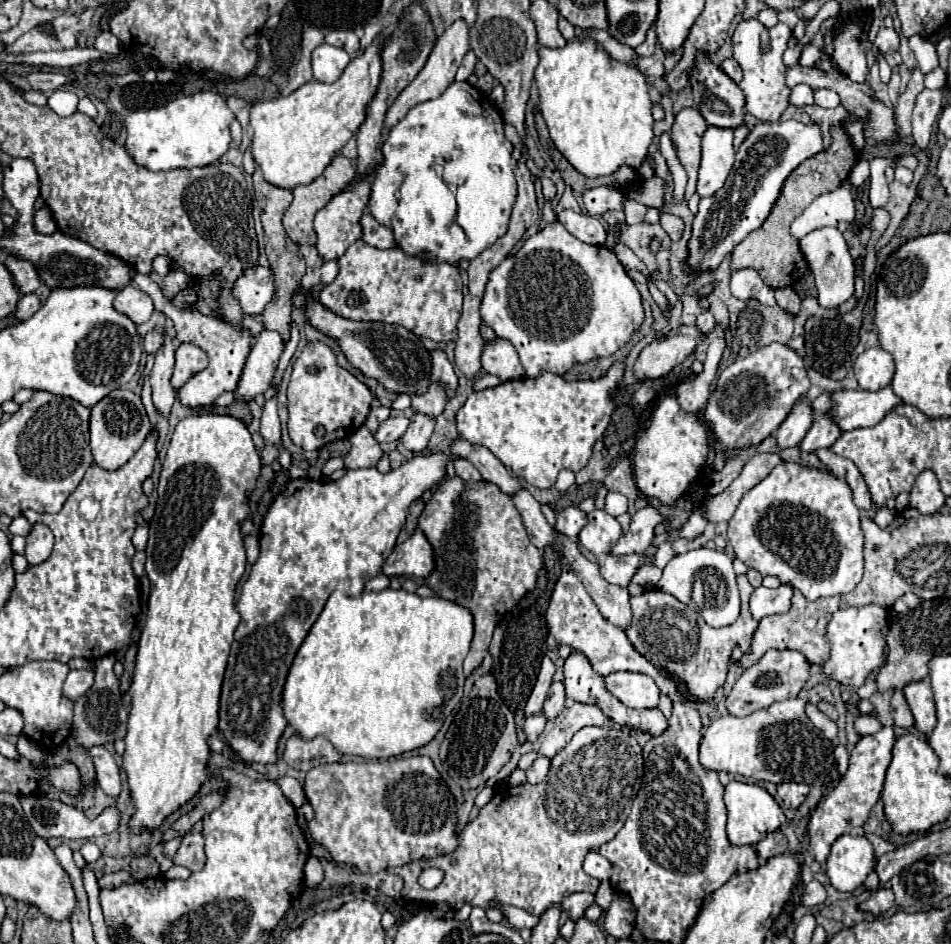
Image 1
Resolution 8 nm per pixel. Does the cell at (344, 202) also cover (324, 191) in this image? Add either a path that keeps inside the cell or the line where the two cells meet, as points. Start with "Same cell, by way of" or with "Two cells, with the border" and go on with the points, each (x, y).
Two cells, with the border (319, 211), (325, 208), (326, 204), (329, 204), (330, 200), (334, 199), (334, 196), (337, 196), (340, 192), (345, 192), (346, 188), (352, 184)

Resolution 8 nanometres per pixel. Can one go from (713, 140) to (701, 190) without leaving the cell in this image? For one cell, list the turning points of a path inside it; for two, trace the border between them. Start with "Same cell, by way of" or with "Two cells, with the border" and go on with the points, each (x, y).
Same cell, by way of (700, 188)

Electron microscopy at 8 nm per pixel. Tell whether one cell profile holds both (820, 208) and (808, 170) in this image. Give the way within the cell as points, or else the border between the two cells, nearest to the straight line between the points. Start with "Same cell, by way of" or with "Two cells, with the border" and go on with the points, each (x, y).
Two cells, with the border (799, 239), (792, 236), (792, 222), (798, 216), (801, 216), (804, 210), (818, 196), (833, 192), (841, 188), (842, 184), (850, 181)

